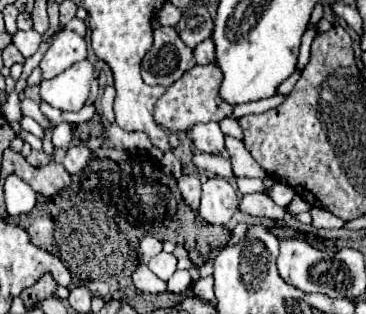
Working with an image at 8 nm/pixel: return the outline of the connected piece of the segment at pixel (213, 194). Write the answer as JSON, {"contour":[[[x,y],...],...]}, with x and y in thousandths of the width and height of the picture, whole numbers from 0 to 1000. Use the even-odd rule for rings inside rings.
{"contour":[[[579,561],[552,580],[552,631],[541,662],[541,694],[574,720],[612,720],[634,682],[650,669],[645,599],[601,561]]]}

